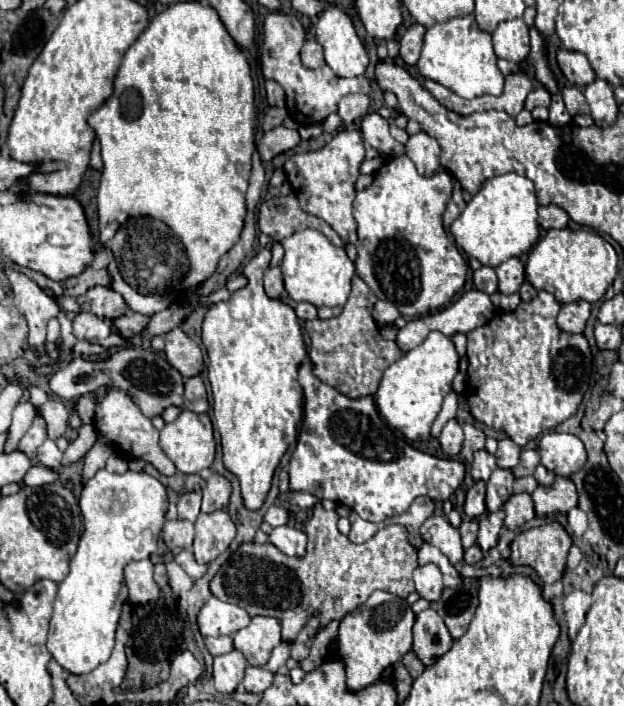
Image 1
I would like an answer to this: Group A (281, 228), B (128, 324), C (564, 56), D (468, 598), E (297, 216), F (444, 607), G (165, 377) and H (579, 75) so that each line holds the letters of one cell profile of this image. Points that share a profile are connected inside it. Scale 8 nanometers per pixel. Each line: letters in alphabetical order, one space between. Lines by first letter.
A E
B
C H
D F
G

